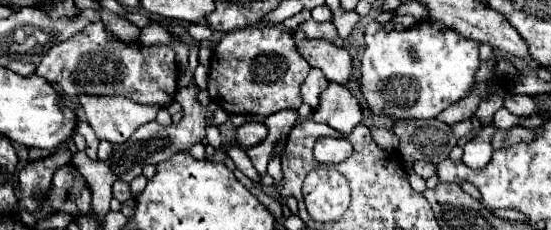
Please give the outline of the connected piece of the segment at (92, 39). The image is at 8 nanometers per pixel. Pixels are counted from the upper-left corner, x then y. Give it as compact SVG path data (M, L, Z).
M91 23L69 41L53 45L39 63L37 75L45 77L57 91L67 95L125 95L135 103L169 105L177 91L177 63L169 47L141 47L113 37L103 23Z

